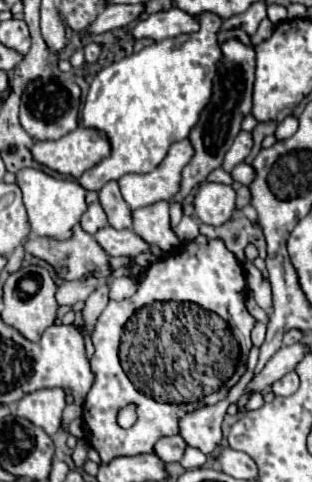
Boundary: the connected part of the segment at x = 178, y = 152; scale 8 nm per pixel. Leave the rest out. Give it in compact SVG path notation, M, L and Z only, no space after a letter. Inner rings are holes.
M179 140L175 142L165 160L149 174L127 174L119 178L119 188L129 204L131 210L139 210L145 206L151 206L159 200L171 202L175 192L179 192L179 180L181 180L181 170L193 156L193 146L191 142Z

